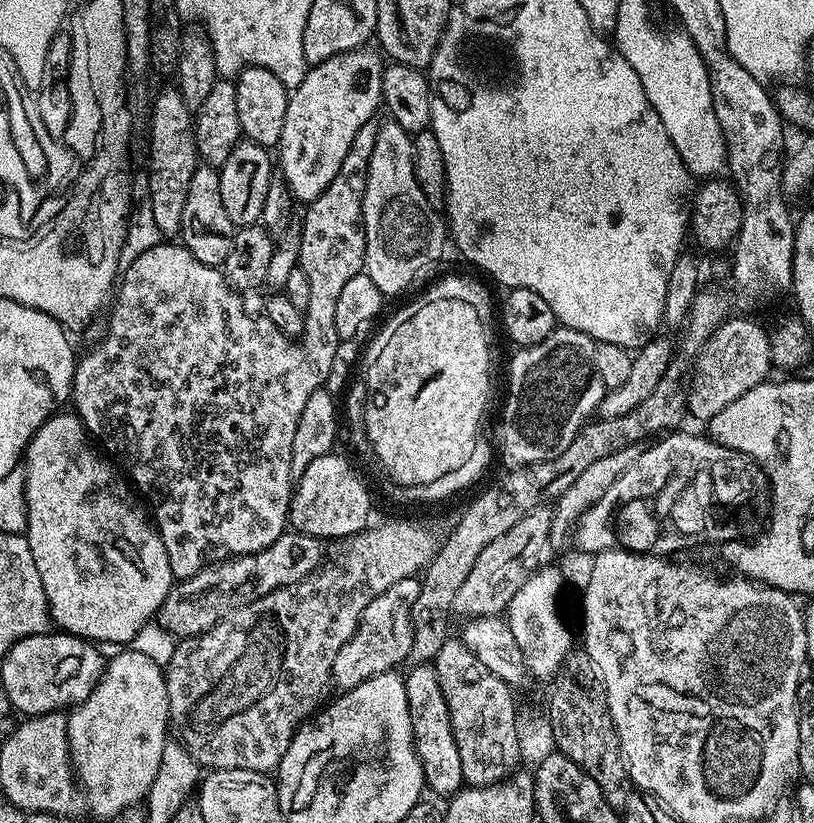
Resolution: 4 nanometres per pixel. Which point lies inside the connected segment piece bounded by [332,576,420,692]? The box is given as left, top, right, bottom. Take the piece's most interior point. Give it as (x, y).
(382, 640)

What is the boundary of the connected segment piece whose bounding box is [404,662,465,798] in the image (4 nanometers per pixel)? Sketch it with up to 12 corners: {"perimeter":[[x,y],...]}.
{"perimeter":[[435,663],[404,676],[429,793],[465,787]]}

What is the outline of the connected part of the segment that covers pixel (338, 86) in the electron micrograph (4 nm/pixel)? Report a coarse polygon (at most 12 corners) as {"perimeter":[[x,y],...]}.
{"perimeter":[[355,48],[291,89],[278,172],[329,188],[382,104],[386,64]]}

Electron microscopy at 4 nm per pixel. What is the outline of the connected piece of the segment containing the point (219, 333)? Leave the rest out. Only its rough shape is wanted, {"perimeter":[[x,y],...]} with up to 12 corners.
{"perimeter":[[179,242],[70,400],[170,570],[289,527],[288,343]]}

